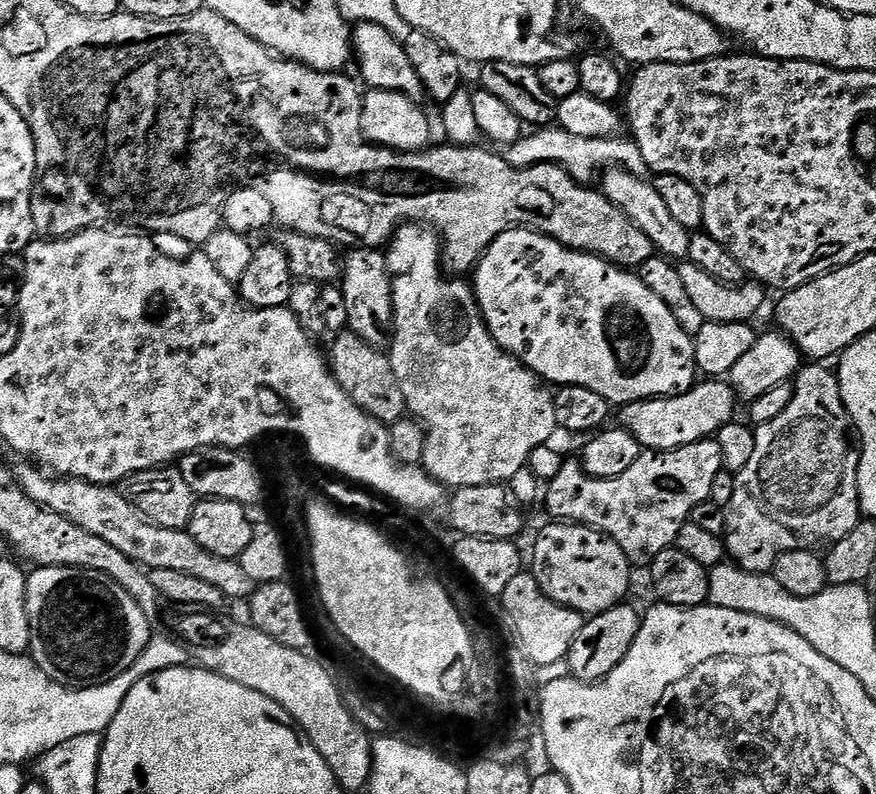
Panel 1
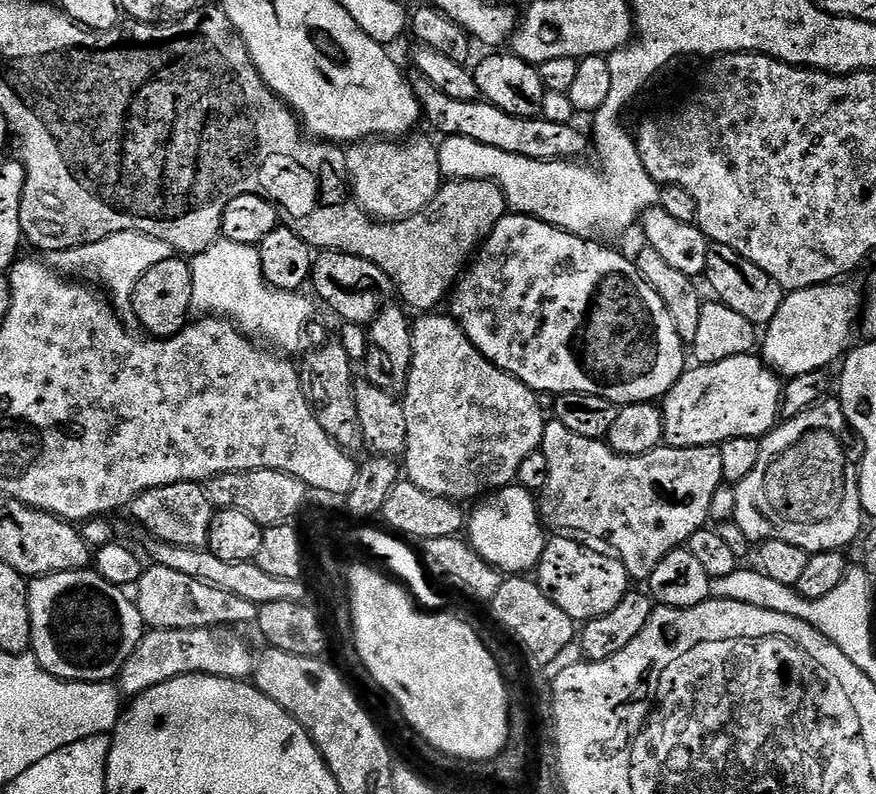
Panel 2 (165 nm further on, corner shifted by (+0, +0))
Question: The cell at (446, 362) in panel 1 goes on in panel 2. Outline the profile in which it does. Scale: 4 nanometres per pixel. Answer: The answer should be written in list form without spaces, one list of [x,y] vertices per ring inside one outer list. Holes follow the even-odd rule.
[[[440,314],[421,315],[419,317],[420,321],[415,321],[412,324],[412,361],[410,362],[408,385],[404,387],[402,393],[402,403],[404,405],[407,427],[407,448],[402,453],[402,468],[406,473],[408,481],[414,486],[418,486],[418,490],[426,490],[435,496],[441,496],[447,500],[457,502],[465,502],[464,500],[472,499],[472,501],[475,501],[485,494],[492,494],[499,489],[509,487],[517,479],[519,467],[522,462],[525,462],[526,458],[529,458],[530,455],[539,449],[540,443],[542,442],[542,434],[544,433],[546,415],[544,416],[544,408],[540,405],[541,397],[537,393],[527,388],[518,378],[514,378],[510,374],[503,372],[494,362],[487,360],[474,346],[474,342],[470,342],[470,338],[466,338],[464,329],[452,319],[451,315],[436,315]]]

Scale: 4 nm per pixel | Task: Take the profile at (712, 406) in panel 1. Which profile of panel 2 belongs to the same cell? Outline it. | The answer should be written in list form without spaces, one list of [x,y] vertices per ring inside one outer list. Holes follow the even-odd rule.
[[[756,354],[726,358],[726,362],[717,364],[689,367],[681,374],[679,382],[662,397],[663,443],[670,448],[701,448],[725,444],[730,438],[763,438],[780,420],[781,387],[781,377]]]

